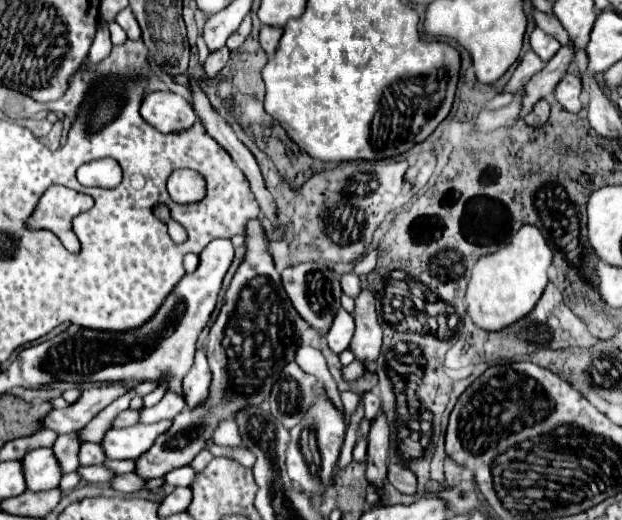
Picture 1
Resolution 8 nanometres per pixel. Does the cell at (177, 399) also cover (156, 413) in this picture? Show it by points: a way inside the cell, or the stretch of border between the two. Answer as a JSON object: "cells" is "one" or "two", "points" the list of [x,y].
{"cells":"one","points":[[165,402]]}

